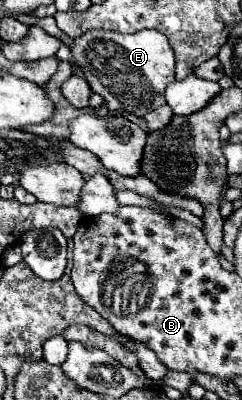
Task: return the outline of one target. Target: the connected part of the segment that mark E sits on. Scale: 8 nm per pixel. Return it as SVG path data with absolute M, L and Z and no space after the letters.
M89 30L81 38L75 38L71 52L81 68L77 74L89 82L93 92L105 98L111 110L125 110L143 118L143 114L167 104L163 90L175 80L175 56L165 34L157 30L141 30L135 34Z

